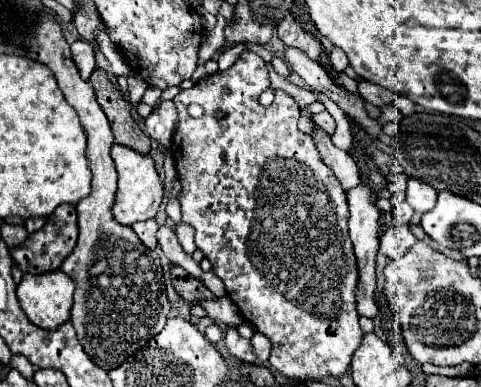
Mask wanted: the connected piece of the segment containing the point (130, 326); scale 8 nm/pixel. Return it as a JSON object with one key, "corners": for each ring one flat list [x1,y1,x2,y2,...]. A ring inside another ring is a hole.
{"corners":[[42,17,34,31,24,35,24,39,28,57,48,65,48,69,56,75,66,101,76,109,88,137,86,157,92,169,92,193,76,205,80,237,78,245,70,257,66,257,60,269,76,283,70,319,78,339,88,357,104,371,110,371,122,365,134,351,142,349,166,325,170,301,166,297,160,257,142,245,132,227,120,225,112,215,118,189,118,173,110,157,110,147,114,145,112,129,94,97,92,85,82,81,78,75,78,69,70,57,70,45,62,37,60,25,50,17]]}

